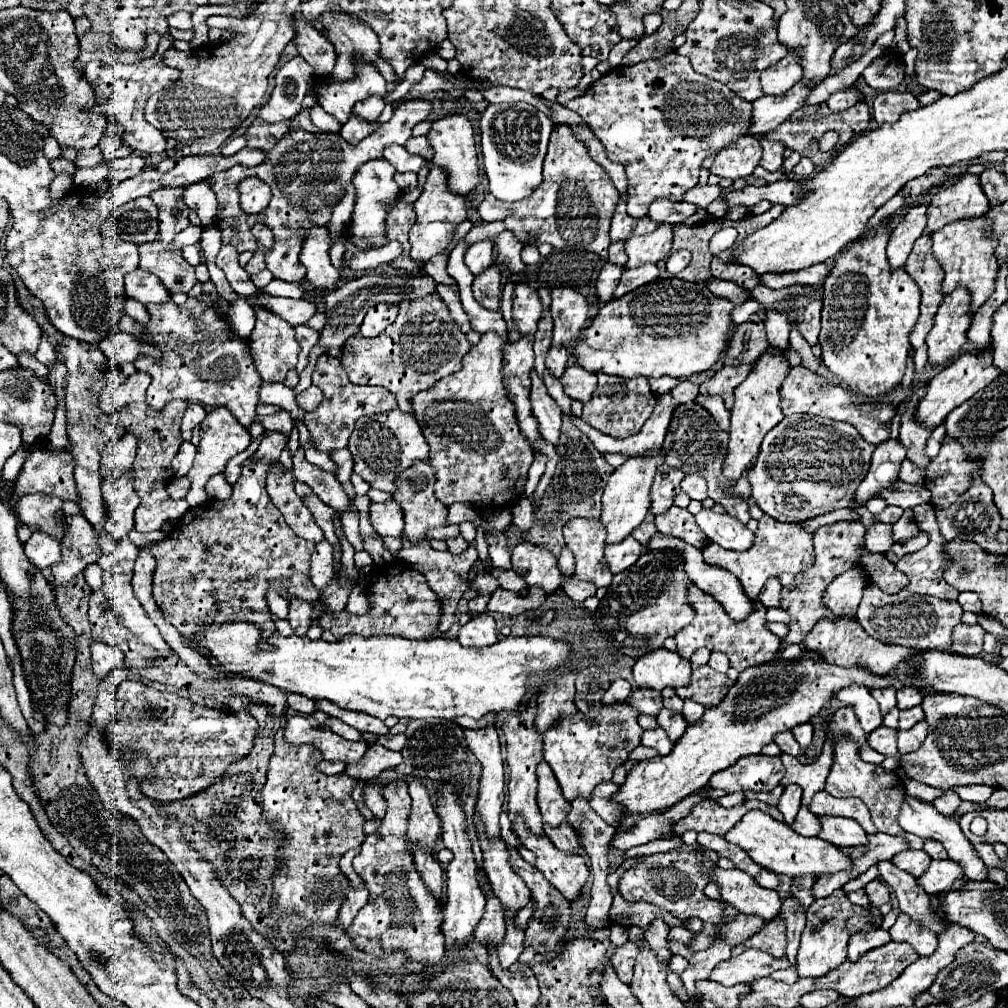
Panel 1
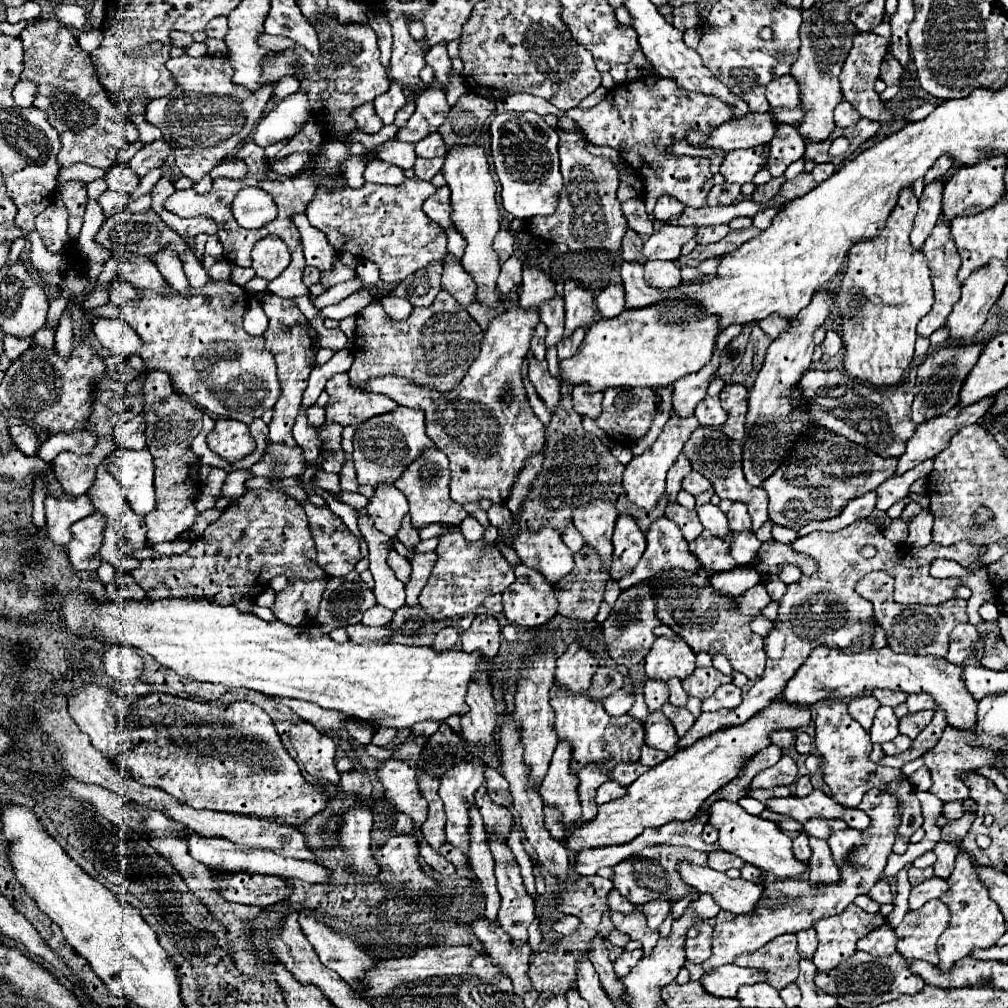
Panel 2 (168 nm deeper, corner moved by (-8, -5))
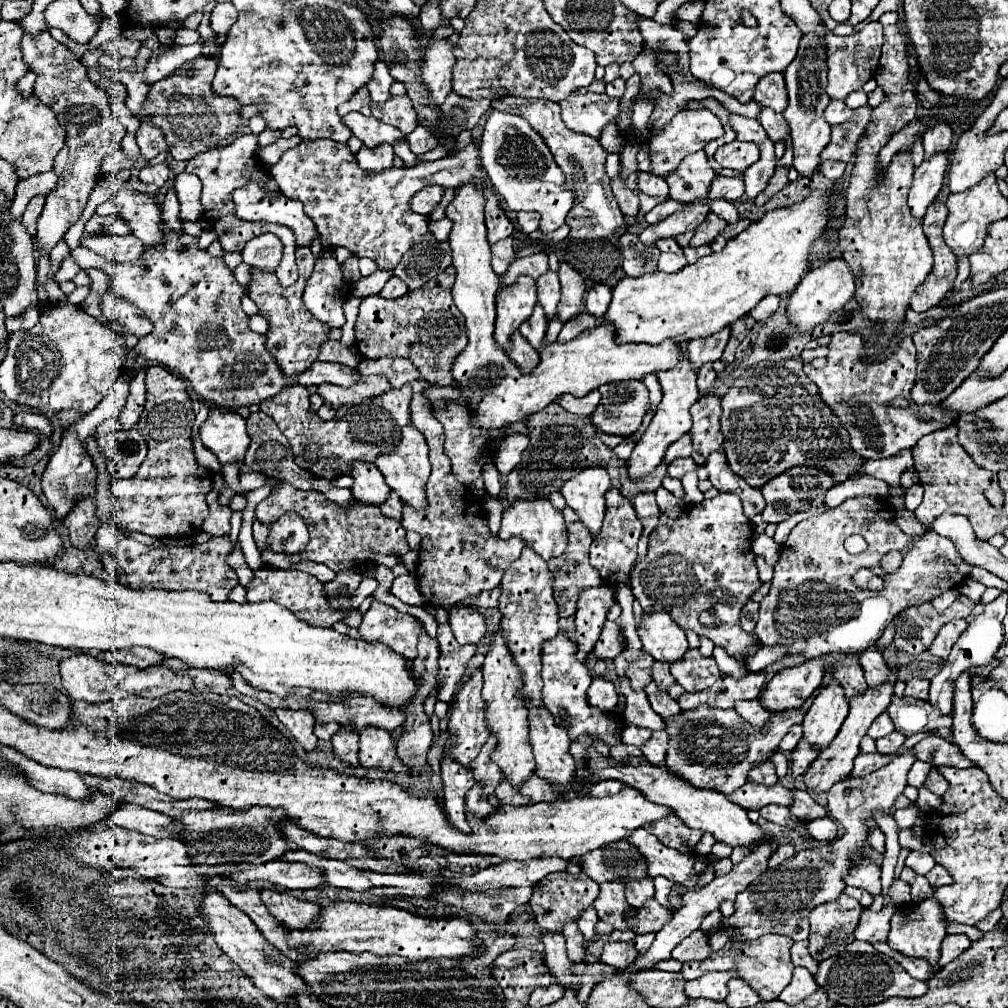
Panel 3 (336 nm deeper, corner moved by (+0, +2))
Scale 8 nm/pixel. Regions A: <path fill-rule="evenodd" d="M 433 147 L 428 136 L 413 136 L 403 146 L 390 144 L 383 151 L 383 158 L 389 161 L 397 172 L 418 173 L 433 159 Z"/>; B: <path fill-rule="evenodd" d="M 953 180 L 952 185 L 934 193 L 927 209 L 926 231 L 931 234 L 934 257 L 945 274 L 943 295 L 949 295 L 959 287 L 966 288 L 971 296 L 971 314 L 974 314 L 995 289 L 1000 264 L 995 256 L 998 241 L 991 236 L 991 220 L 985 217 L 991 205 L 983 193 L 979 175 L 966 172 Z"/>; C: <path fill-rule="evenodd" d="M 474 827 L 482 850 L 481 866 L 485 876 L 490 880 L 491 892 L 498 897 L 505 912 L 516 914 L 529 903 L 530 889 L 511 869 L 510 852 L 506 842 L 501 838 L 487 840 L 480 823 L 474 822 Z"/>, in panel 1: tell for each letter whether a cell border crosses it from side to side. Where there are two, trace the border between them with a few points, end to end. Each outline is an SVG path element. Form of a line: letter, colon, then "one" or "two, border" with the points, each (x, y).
A: two, border (403, 145), (409, 152), (422, 156), (429, 163)
B: two, border (984, 215), (954, 220), (937, 228), (931, 234)
C: one

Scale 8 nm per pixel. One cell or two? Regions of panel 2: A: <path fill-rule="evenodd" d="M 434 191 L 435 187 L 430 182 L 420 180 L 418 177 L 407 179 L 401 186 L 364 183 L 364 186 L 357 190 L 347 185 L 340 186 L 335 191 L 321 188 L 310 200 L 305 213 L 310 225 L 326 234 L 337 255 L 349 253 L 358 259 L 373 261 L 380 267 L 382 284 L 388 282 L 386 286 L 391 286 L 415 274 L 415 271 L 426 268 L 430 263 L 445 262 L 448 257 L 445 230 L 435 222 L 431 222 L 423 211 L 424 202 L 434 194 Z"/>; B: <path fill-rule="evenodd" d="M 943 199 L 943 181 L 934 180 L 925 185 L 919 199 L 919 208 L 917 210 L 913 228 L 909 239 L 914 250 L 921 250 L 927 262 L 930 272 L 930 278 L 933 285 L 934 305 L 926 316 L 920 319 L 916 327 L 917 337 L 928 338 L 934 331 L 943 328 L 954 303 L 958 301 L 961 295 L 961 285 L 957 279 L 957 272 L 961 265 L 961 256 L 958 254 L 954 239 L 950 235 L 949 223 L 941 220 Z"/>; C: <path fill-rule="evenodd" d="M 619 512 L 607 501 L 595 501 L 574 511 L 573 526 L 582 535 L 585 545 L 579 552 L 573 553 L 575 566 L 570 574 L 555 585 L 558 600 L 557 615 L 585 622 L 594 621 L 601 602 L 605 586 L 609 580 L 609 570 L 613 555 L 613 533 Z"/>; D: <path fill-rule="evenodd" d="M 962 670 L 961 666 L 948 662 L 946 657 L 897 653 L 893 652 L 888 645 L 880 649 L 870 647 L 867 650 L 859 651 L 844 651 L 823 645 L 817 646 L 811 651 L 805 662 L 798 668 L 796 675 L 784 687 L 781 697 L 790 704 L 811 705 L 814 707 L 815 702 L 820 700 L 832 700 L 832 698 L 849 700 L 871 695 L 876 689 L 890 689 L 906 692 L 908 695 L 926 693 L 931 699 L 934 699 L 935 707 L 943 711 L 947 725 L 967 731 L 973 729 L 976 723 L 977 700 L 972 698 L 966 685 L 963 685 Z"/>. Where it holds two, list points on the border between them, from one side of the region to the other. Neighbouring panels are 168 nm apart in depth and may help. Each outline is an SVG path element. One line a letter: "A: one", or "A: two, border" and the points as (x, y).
A: one
B: two, border (940, 220), (933, 226), (923, 241), (921, 249)
C: two, border (584, 545), (589, 546), (597, 554), (602, 568), (608, 573)
D: one

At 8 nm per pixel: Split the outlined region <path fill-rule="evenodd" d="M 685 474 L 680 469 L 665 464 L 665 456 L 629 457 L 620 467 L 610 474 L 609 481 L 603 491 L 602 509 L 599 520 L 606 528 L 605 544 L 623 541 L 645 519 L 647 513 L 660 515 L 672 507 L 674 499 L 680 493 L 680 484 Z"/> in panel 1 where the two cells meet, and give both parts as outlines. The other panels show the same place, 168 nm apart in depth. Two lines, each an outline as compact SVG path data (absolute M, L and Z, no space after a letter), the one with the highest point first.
M660 452L658 456L629 457L620 467L610 474L609 481L603 491L602 509L599 520L606 528L605 544L623 541L645 519L651 507L651 486L659 465L665 464L665 456Z
M668 464L659 465L651 486L650 513L660 515L672 507L674 499L680 493L680 484L685 474Z

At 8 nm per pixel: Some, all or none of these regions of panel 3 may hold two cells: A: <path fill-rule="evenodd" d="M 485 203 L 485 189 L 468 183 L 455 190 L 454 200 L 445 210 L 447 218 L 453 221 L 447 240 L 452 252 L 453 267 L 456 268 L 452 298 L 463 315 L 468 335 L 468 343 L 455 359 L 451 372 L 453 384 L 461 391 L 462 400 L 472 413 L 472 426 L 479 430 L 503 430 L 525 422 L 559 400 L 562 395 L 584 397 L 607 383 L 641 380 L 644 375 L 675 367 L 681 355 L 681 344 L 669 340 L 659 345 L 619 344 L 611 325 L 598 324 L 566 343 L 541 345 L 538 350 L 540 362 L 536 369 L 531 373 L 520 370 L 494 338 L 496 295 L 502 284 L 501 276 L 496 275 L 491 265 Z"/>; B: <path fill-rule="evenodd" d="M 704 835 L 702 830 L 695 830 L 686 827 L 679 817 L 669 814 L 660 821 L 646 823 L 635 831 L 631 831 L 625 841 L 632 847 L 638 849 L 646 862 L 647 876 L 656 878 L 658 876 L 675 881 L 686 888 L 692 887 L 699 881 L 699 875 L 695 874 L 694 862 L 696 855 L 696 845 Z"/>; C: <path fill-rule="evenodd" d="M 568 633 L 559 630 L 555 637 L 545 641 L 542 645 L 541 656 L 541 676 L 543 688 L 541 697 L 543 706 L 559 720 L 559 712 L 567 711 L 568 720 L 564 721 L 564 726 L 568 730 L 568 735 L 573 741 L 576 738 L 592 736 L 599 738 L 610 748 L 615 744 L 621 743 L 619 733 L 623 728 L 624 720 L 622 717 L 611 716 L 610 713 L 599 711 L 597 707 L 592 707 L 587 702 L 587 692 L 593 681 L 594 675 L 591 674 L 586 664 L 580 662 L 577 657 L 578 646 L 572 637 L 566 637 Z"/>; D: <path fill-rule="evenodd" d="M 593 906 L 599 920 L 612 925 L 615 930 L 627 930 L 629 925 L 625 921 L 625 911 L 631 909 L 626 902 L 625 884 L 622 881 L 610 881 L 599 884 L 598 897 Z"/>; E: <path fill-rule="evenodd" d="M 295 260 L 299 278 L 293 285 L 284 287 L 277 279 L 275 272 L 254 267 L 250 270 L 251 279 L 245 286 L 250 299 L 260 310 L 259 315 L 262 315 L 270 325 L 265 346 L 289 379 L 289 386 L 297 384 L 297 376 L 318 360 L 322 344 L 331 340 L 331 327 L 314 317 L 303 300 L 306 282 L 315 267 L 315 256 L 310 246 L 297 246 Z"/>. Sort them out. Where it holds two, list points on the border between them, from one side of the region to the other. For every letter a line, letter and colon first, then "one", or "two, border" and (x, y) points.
A: one
B: two, border (642, 827), (663, 844), (695, 856)
C: one
D: one
E: one

